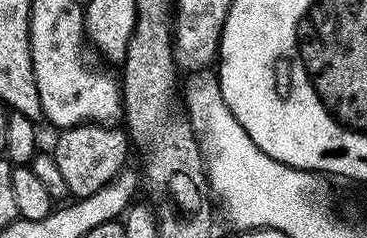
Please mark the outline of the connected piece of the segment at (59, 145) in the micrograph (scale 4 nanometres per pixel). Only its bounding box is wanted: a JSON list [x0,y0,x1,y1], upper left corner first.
[53,124,129,198]

